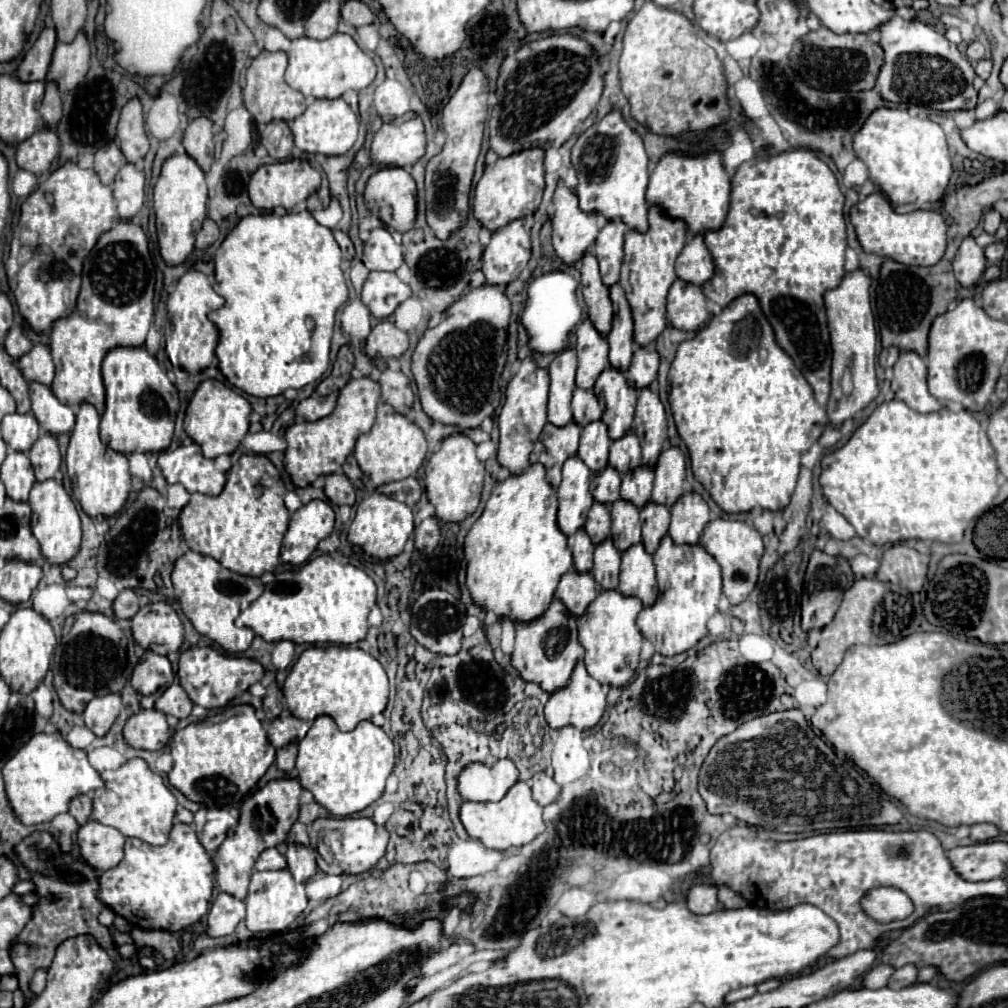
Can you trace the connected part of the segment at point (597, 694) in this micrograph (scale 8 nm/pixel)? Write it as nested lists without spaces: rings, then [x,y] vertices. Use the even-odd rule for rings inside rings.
[[[578,660],[574,666],[574,672],[570,676],[570,682],[562,690],[556,690],[550,694],[544,714],[546,714],[550,728],[562,728],[562,726],[570,724],[580,730],[586,730],[586,728],[592,728],[600,722],[604,710],[606,710],[606,694],[602,692],[600,682],[590,678],[590,674],[584,668],[584,662]]]

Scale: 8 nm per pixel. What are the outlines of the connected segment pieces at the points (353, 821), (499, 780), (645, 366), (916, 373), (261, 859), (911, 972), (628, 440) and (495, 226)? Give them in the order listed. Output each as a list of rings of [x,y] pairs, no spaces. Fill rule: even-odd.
[[[322,818],[314,826],[318,826],[318,854],[330,868],[324,868],[328,874],[362,874],[370,870],[384,854],[388,844],[388,832],[384,826],[376,826],[370,818]]]
[[[498,760],[494,766],[468,764],[458,776],[458,790],[464,800],[498,802],[518,780],[520,772],[512,760]]]
[[[636,348],[632,356],[630,370],[626,370],[626,380],[634,388],[646,388],[658,374],[660,354],[656,348]]]
[[[916,352],[900,354],[898,362],[894,364],[892,388],[896,400],[902,400],[912,410],[926,414],[942,408],[942,404],[928,392],[926,362]]]
[[[268,848],[258,856],[256,870],[282,870],[286,868],[286,858],[277,848]]]
[[[910,964],[910,966],[898,968],[898,970],[892,974],[888,986],[894,988],[894,990],[898,990],[898,988],[912,986],[912,984],[916,984],[916,982],[918,982],[918,968],[916,968],[914,964]]]
[[[634,430],[626,432],[622,438],[614,440],[610,446],[610,466],[614,466],[618,472],[634,470],[642,464],[642,450],[640,440]]]
[[[530,148],[508,158],[498,158],[494,164],[486,166],[484,176],[476,184],[474,190],[474,218],[488,228],[490,232],[500,230],[502,226],[510,224],[512,220],[524,218],[538,210],[544,192],[544,150]]]

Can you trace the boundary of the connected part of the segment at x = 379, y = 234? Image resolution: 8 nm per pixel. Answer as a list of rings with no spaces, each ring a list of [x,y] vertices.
[[[376,228],[370,234],[370,240],[364,244],[362,262],[368,270],[388,270],[394,272],[400,268],[402,246],[394,242],[392,234],[386,228]]]

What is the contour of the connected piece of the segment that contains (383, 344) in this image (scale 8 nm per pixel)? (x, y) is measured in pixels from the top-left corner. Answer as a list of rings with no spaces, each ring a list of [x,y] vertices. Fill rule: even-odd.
[[[384,320],[366,338],[366,354],[370,358],[400,358],[408,350],[408,334]]]

